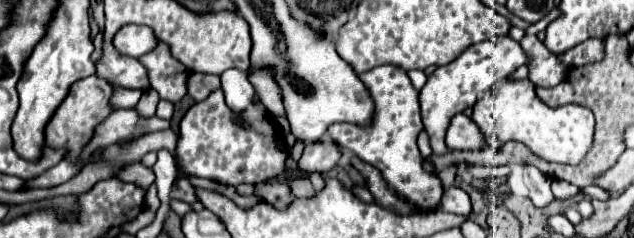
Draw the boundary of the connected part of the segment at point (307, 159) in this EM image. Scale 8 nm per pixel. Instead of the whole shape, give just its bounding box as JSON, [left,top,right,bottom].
[297,141,341,177]

